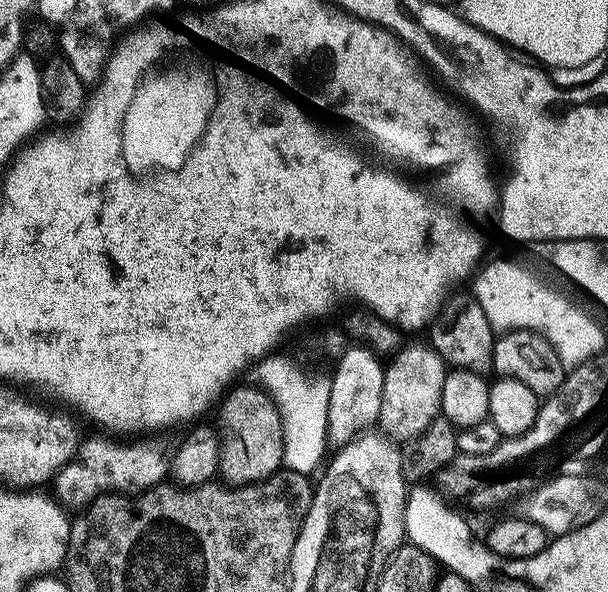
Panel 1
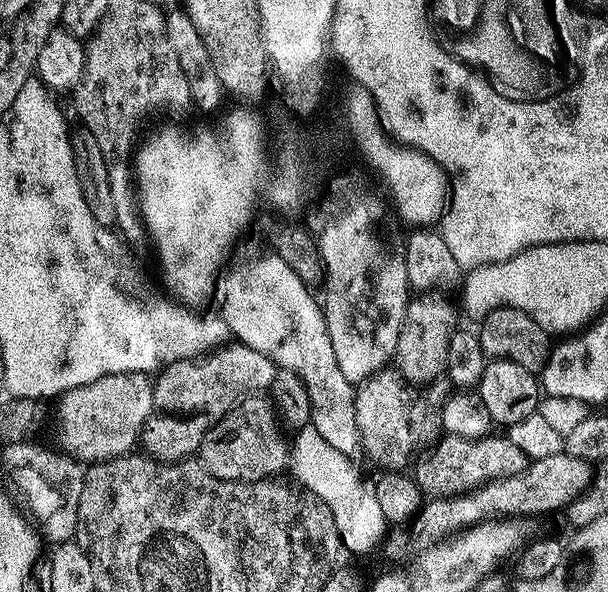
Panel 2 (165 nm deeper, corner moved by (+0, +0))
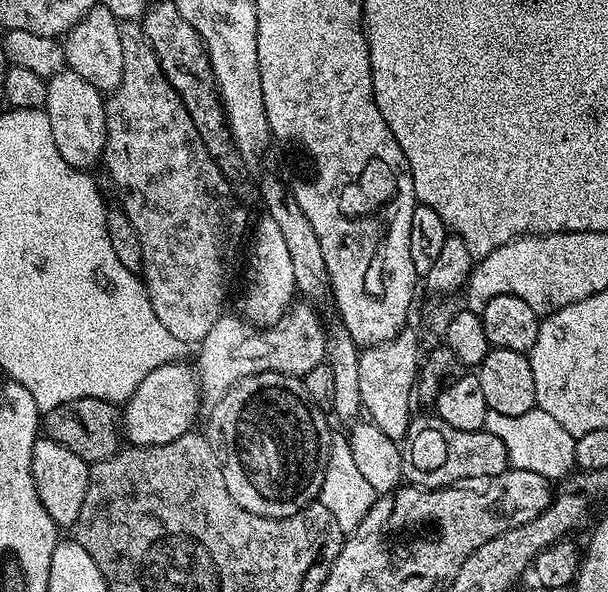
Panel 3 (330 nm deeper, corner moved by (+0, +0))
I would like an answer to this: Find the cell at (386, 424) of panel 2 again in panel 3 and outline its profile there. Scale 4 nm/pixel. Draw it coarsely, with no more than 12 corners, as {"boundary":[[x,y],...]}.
{"boundary":[[412,326],[367,345],[363,411],[392,440],[414,419],[422,348]]}

